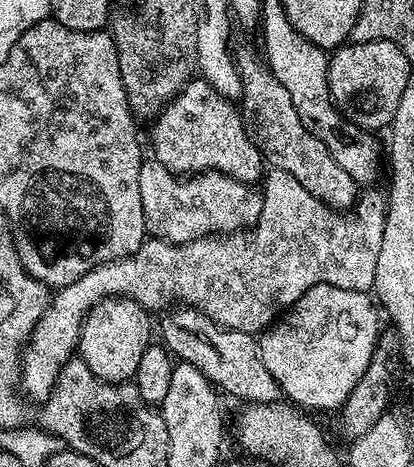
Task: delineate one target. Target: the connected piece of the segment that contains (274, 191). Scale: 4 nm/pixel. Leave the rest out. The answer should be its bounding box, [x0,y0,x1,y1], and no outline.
[20,168,388,402]

